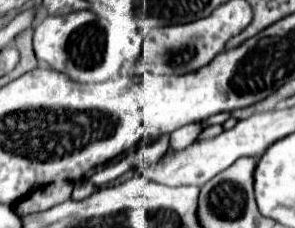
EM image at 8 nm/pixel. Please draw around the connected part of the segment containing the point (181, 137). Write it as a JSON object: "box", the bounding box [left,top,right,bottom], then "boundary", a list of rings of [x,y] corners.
{"box":[169,121,203,149],"boundary":[[[203,121],[199,123],[189,123],[187,127],[181,127],[177,131],[171,133],[169,141],[171,141],[171,149],[181,149],[187,147],[189,143],[193,143],[197,139],[197,135],[203,131]]]}

